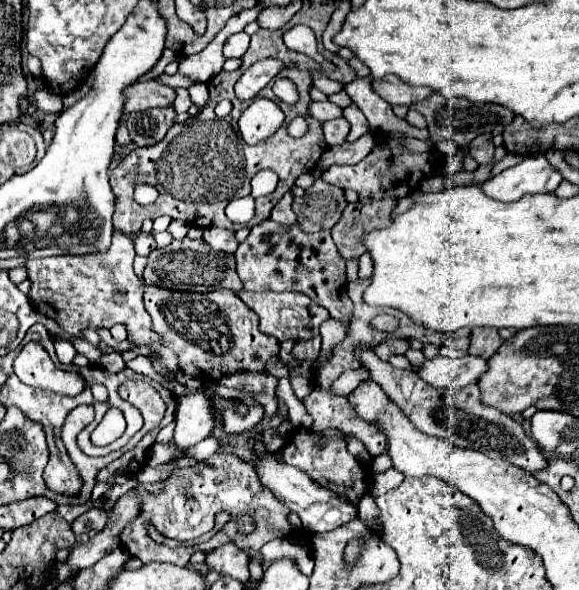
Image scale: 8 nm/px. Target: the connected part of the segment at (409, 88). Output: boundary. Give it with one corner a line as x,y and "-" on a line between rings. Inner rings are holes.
388,75
380,81
374,81
372,87
390,105
406,105
406,107
410,107
412,103
418,103
418,101
424,101
428,95
434,93
430,87
408,85
396,75

